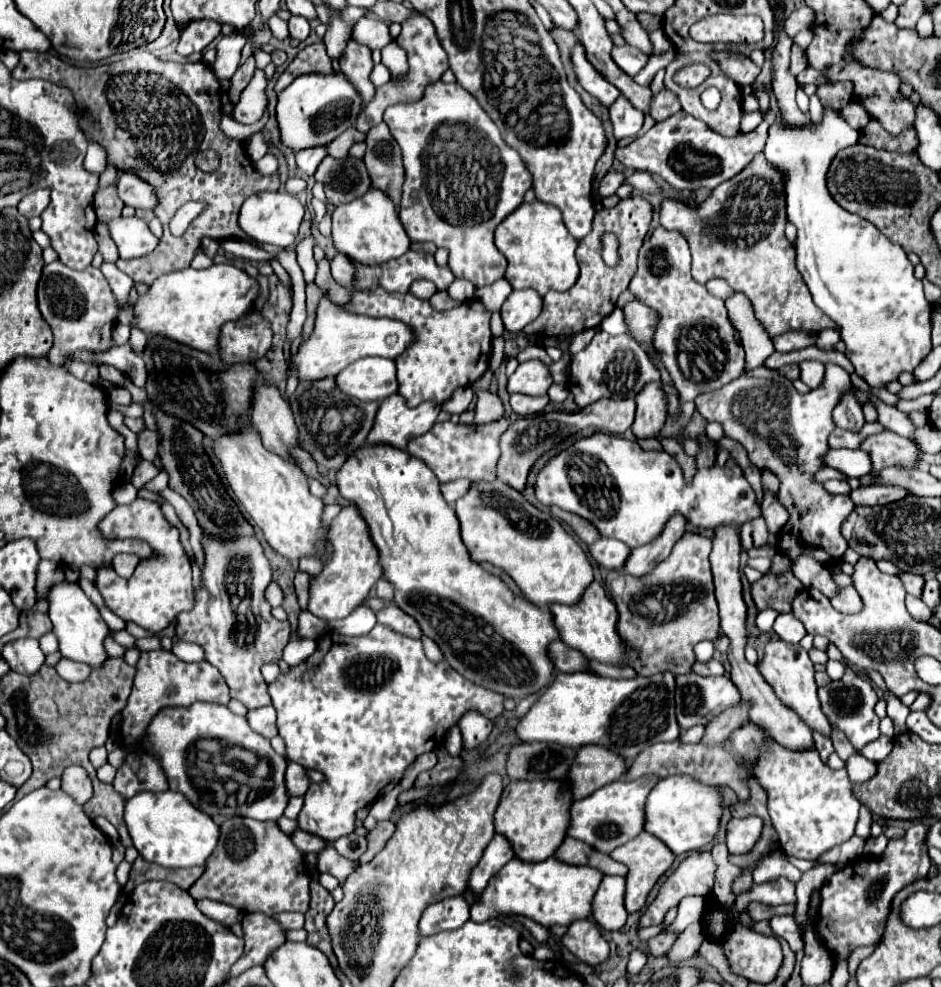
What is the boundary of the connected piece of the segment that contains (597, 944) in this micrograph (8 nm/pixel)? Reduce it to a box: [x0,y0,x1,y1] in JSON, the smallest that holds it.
[562,920,610,966]

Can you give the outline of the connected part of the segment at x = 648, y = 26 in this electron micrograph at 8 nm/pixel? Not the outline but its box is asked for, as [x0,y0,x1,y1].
[637,12,663,33]

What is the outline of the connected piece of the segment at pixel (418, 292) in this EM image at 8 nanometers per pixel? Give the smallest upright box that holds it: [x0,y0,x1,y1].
[410,280,436,300]

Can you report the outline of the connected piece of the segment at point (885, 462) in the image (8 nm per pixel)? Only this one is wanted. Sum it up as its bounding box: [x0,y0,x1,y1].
[860,430,918,472]

